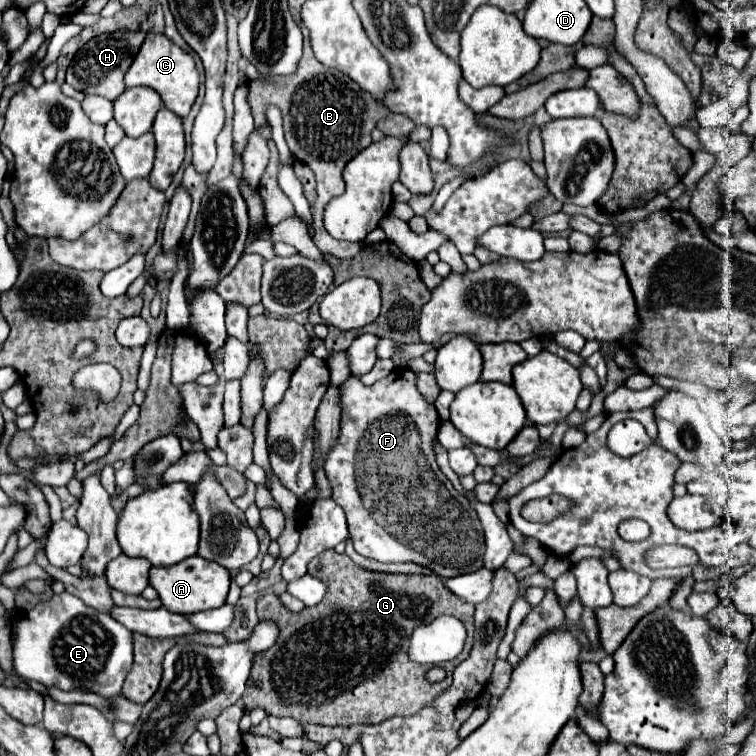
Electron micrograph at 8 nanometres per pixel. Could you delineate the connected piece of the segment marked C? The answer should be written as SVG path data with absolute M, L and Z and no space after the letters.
M148 34L136 60L132 62L132 68L124 76L124 84L128 88L130 86L148 86L148 88L156 90L168 110L172 110L180 118L186 118L198 96L200 76L194 66L194 58L188 52L178 48L164 34Z

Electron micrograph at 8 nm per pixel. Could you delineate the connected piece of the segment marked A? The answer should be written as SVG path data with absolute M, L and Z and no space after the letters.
M190 556L170 568L152 568L150 586L158 592L162 604L170 608L170 612L196 614L202 610L218 608L226 602L226 594L230 586L230 572L216 562L208 562L200 556Z

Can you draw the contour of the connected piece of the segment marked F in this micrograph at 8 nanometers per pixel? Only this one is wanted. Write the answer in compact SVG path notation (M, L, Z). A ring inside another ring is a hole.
M398 368L382 380L372 386L364 386L360 380L350 378L342 384L340 440L328 454L324 466L326 478L332 486L332 498L346 512L356 552L384 564L414 562L442 580L480 570L484 566L482 558L486 552L480 518L468 498L452 486L434 460L432 434L438 430L436 408L430 406L416 390L416 374L412 370Z

